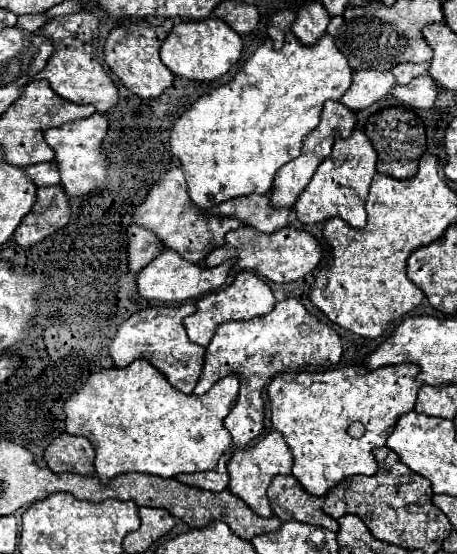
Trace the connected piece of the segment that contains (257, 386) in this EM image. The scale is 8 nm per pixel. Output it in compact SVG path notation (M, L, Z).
M287 298L277 302L273 312L251 318L243 322L225 322L217 328L213 340L205 350L205 364L203 374L193 390L195 396L205 394L217 380L225 378L227 374L237 374L239 378L239 400L233 410L225 418L225 428L233 438L233 444L245 448L253 438L259 436L263 430L263 388L267 382L283 372L295 372L307 364L329 368L335 366L341 358L341 338L315 316L305 312L305 306L295 300Z

